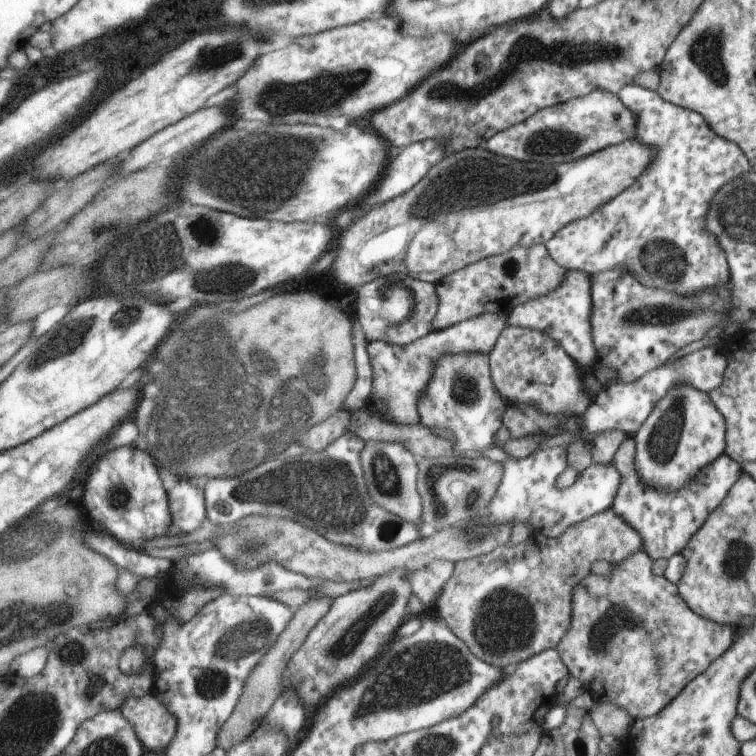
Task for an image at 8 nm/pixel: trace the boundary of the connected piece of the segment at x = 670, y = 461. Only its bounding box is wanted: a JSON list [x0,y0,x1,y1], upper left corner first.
[632,383,725,491]

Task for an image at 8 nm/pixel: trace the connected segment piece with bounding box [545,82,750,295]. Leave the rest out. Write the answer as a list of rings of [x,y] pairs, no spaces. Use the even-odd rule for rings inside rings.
[[[633,82],[623,87],[617,95],[627,108],[630,108],[635,112],[636,120],[639,120],[639,124],[636,124],[635,138],[638,141],[642,141],[643,144],[651,145],[655,148],[655,156],[654,160],[652,160],[651,168],[648,168],[643,176],[639,176],[639,180],[637,180],[635,184],[631,187],[627,187],[625,191],[614,196],[614,198],[607,203],[602,204],[601,207],[596,209],[591,215],[586,216],[585,219],[579,219],[573,223],[566,224],[565,227],[560,229],[559,232],[557,232],[555,236],[545,244],[546,252],[564,269],[583,271],[587,276],[591,276],[591,274],[596,273],[599,270],[608,270],[617,266],[635,276],[635,278],[647,287],[663,289],[664,291],[677,293],[678,295],[695,295],[698,291],[703,291],[704,289],[708,290],[708,288],[723,287],[726,284],[726,281],[729,280],[729,265],[727,264],[725,253],[719,248],[716,237],[710,235],[706,231],[706,228],[704,227],[704,218],[706,217],[706,210],[710,203],[710,198],[714,195],[714,192],[717,189],[720,189],[722,184],[728,184],[731,179],[749,171],[749,161],[746,159],[744,152],[738,147],[738,145],[720,137],[718,133],[707,124],[707,120],[705,120],[698,112],[668,103],[667,101],[664,101],[656,91],[640,87]]]

